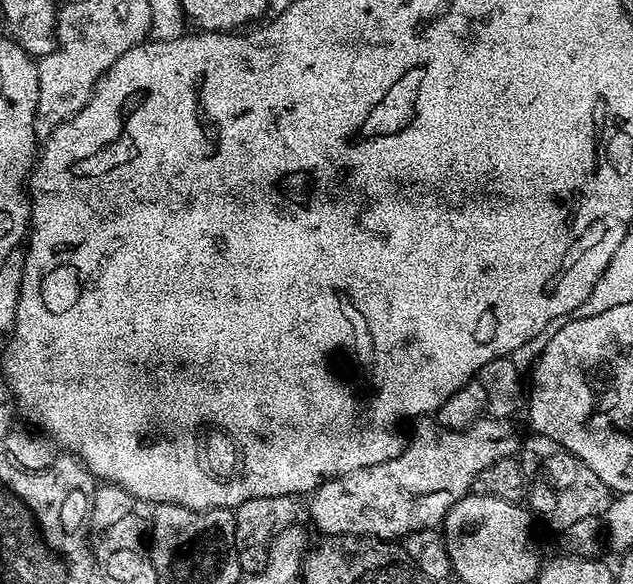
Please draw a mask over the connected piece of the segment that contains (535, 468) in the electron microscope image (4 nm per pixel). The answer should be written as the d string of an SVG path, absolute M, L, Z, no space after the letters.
M537 433L521 444L520 462L526 478L526 499L531 512L543 519L554 533L561 533L583 517L605 516L612 498L612 492L580 457L576 457L564 445Z

